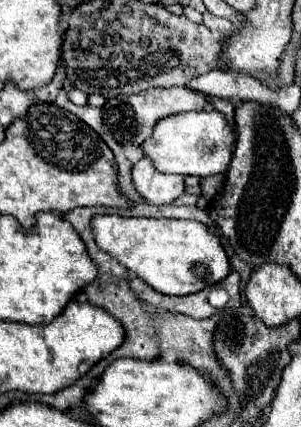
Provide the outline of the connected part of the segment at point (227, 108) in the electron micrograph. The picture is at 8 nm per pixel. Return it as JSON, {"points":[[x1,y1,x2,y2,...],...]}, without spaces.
{"points":[[217,98,217,100,215,100,215,108,217,108,217,110,219,110,219,112,221,112,223,116,225,116,225,118,227,118,229,126,233,128,233,126,235,126,235,124,233,124,233,122,235,122,235,120,233,120,233,116,235,116,235,110,233,110,233,104,231,104,229,100,223,100,223,98]]}

